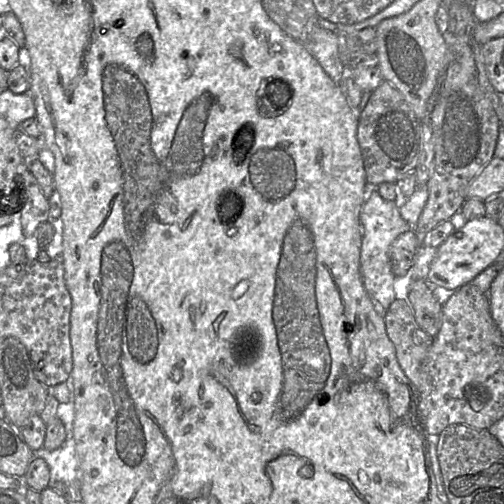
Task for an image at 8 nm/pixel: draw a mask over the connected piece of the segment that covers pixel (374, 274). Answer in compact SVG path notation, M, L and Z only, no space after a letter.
M370 187L360 210L362 228L362 244L360 256L360 272L366 291L378 307L388 309L396 299L394 292L395 275L392 272L389 257L392 242L402 233L411 229L401 217L397 203L381 197L375 188Z

